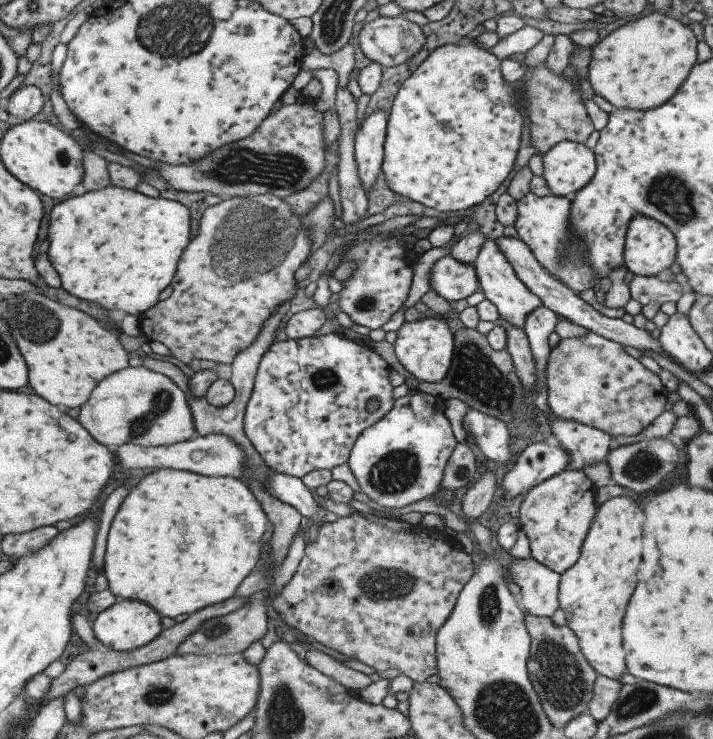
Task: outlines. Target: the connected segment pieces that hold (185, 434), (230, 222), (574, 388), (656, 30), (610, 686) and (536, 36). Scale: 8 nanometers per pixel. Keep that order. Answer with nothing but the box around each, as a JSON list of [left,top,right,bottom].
[[77,366,194,450],[139,194,309,364],[543,334,669,436],[587,14,697,111],[586,675,620,722],[489,25,543,60]]

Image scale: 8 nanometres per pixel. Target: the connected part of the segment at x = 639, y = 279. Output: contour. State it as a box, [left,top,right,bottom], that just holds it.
[628,276,683,306]

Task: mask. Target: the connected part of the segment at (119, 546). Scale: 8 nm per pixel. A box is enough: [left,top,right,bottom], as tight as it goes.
[102,468,270,619]

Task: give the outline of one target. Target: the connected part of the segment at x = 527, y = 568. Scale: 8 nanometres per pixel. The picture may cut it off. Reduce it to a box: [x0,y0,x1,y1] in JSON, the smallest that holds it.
[505,558,560,618]

